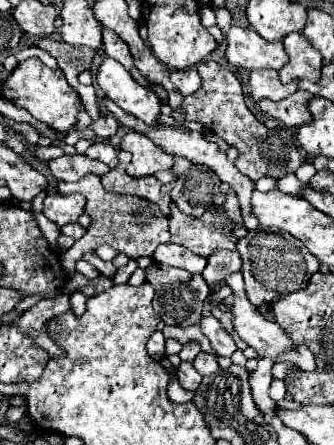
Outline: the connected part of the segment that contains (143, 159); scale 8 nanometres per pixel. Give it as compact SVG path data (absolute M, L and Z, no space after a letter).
M129 130L121 138L121 150L131 152L133 160L127 168L127 174L131 178L143 178L143 176L153 176L159 170L169 170L173 166L173 156L163 154L145 134Z

